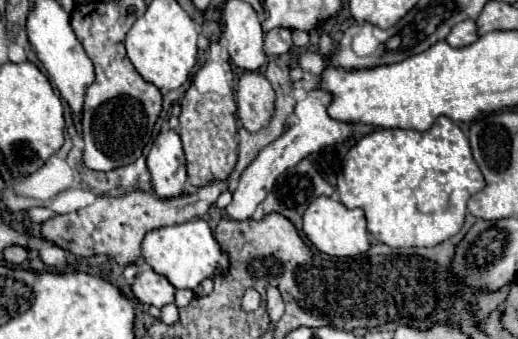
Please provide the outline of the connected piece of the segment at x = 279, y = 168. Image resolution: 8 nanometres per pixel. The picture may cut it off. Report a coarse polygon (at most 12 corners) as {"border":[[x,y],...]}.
{"border":[[308,92],[298,124],[240,176],[230,220],[250,220],[276,178],[352,126],[326,114],[328,92]]}

